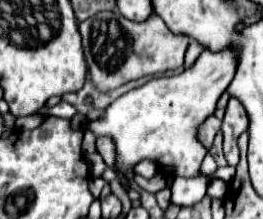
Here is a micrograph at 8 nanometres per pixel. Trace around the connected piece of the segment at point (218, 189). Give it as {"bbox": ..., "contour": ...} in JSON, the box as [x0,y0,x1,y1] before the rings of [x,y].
{"bbox":[208,180,228,200],"contour":[[[212,180],[210,186],[208,186],[208,196],[210,198],[216,198],[216,200],[222,200],[226,196],[226,188],[228,184],[222,182],[222,180]]]}

